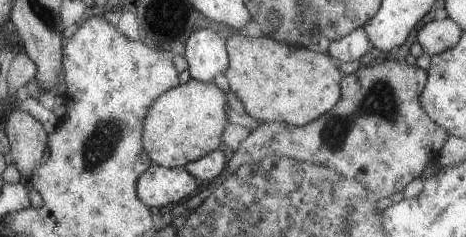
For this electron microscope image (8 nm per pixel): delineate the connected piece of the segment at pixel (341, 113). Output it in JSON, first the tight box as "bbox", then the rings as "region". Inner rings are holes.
{"bbox":[228,60,448,202],"region":[[[384,60],[368,67],[360,66],[354,73],[342,76],[340,99],[320,118],[303,126],[293,126],[286,122],[258,123],[232,154],[228,161],[228,171],[235,172],[246,164],[260,162],[265,155],[286,156],[299,162],[332,166],[340,175],[358,180],[366,188],[366,195],[374,202],[390,197],[392,193],[402,191],[415,177],[422,176],[424,167],[436,160],[439,149],[448,137],[445,128],[426,115],[418,99],[425,87],[427,73],[404,61]]]}

